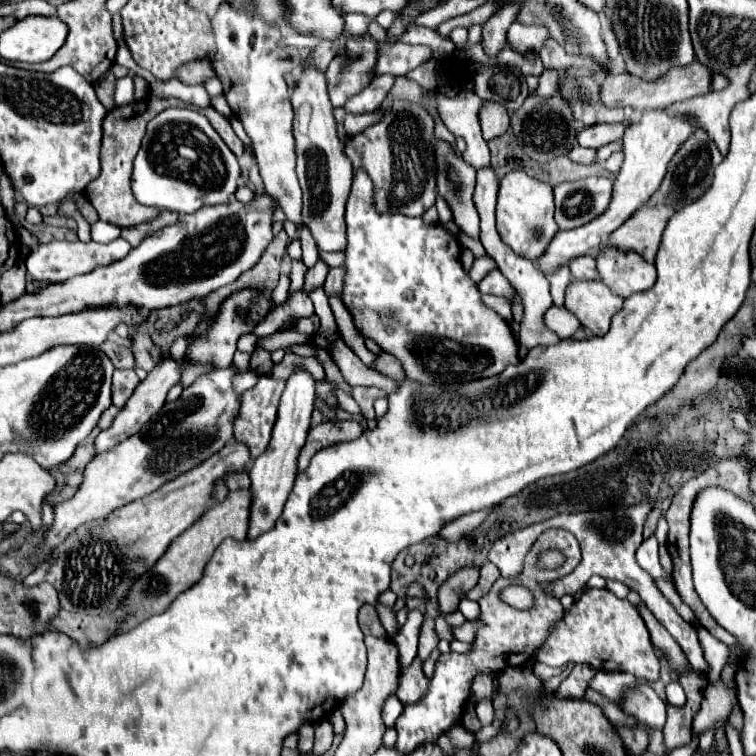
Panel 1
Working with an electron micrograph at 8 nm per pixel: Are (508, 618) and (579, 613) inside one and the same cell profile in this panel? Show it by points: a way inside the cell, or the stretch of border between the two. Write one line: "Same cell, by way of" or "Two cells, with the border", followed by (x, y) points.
Two cells, with the border (533, 659), (536, 651), (541, 648), (541, 645), (550, 635), (549, 631), (552, 624), (563, 618), (564, 610)

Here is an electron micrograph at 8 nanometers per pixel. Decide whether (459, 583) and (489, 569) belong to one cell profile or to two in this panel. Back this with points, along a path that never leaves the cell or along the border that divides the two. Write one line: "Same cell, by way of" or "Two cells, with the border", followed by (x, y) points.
Two cells, with the border (465, 598), (465, 595), (471, 589), (474, 589), (477, 586), (480, 577), (480, 566)

